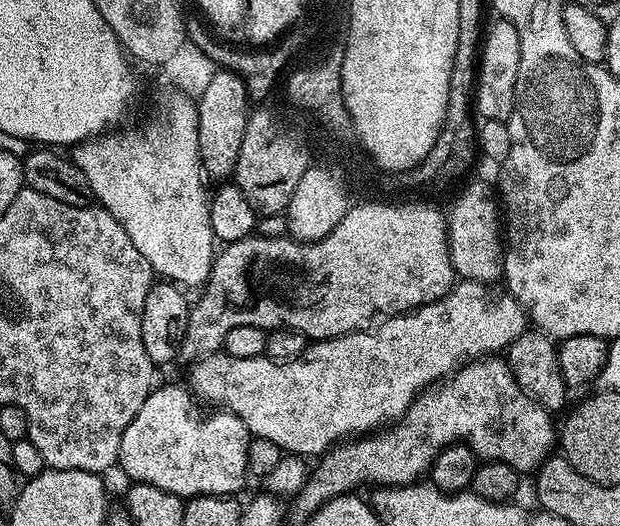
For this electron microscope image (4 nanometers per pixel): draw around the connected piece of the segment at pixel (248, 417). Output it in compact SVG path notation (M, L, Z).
M457 281L446 296L430 304L383 319L367 330L313 341L304 350L303 358L289 362L273 362L267 356L235 358L223 352L209 354L191 363L186 382L201 403L209 402L212 408L238 416L252 438L270 440L288 456L323 456L341 440L367 436L399 422L428 387L475 359L507 351L512 342L526 333L530 319L524 307L511 296L492 299L488 290L491 289L482 282Z

